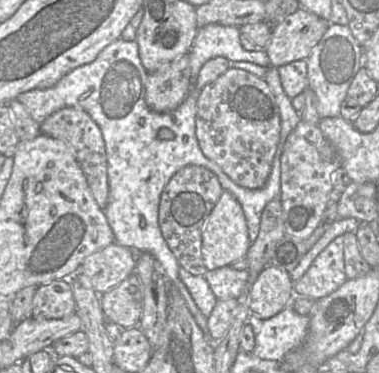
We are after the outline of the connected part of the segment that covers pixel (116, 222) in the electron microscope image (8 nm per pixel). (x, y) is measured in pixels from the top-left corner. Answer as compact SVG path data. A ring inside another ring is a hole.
M211 23L198 28L189 51L190 91L183 103L170 112L158 113L148 107L145 100L148 72L141 63L138 44L121 38L105 47L91 63L68 72L53 87L26 91L16 98L39 124L65 107L80 108L96 122L105 142L107 156L109 192L104 213L115 242L136 253L151 254L159 265L160 272L179 290L185 302L192 297L179 278L180 265L164 240L158 223L161 193L171 177L191 164L203 166L216 174L223 190L231 192L240 203L251 244L259 234L263 209L273 199L280 197L281 155L284 149L281 137L268 180L259 189L248 189L234 183L219 165L203 154L196 137L197 103L202 90L196 87L196 79L208 60L225 57L230 61L230 68L236 68L231 61L247 61L265 68L270 67L266 51L247 51L241 45L240 35L237 26ZM162 129L171 131L172 138L161 139L159 132Z

